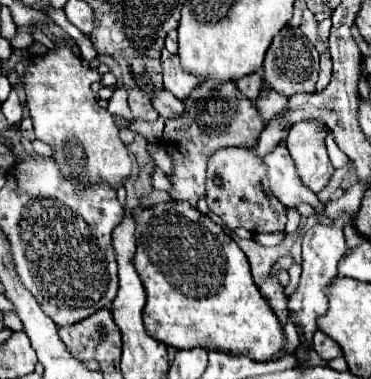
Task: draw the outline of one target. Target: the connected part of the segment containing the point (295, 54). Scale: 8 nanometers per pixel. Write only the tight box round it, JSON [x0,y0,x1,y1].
[263,28,319,92]

